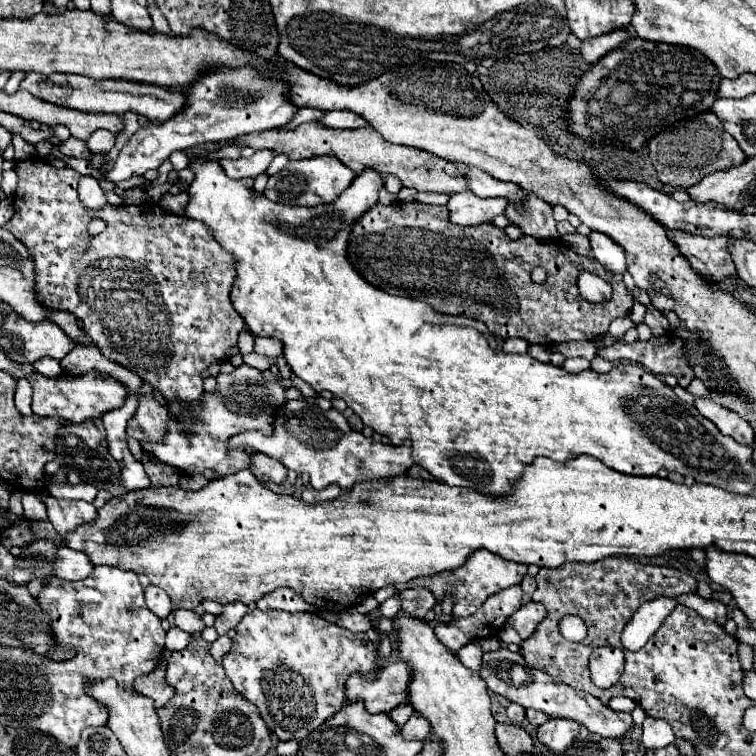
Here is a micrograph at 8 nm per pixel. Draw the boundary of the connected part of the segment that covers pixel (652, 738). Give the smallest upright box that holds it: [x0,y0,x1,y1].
[642,717,674,749]

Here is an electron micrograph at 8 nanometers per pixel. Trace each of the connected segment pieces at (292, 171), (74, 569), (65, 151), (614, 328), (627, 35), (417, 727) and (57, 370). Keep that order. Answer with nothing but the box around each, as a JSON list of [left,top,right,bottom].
[[264,155,356,207],[54,547,94,581],[56,137,92,159],[608,317,636,337],[582,29,632,63],[402,713,430,741],[34,357,62,377]]

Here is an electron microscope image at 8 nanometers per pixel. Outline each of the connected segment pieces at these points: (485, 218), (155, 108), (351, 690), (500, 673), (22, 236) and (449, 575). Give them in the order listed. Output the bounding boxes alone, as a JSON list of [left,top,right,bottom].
[[448,193,508,225],[20,73,186,121],[344,661,410,713],[478,647,632,737],[4,155,244,427],[408,549,528,617]]

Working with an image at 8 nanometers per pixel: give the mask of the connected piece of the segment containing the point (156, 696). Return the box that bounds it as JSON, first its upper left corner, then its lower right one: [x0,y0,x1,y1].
[134,665,174,709]

